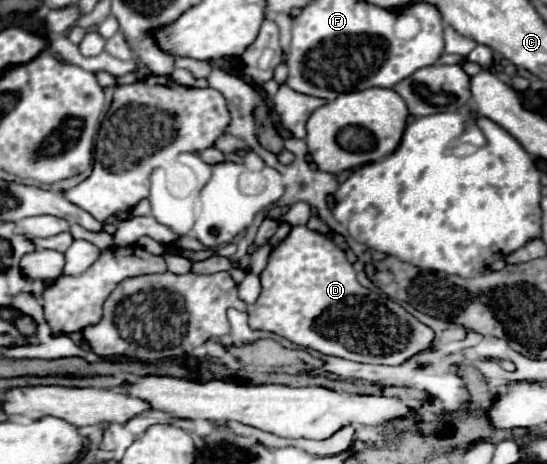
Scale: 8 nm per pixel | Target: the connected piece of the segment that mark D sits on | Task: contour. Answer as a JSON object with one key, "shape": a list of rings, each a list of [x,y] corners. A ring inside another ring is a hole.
{"shape":[[[291,226],[289,236],[271,250],[269,262],[261,272],[261,288],[261,296],[249,308],[249,326],[255,330],[269,330],[297,346],[317,350],[325,356],[339,356],[363,364],[399,366],[413,354],[429,348],[435,336],[429,326],[405,312],[397,302],[363,288],[345,252],[329,240],[329,236],[313,232],[307,226]]]}

